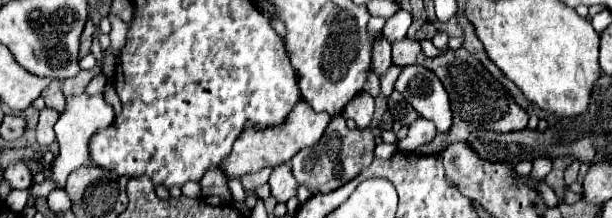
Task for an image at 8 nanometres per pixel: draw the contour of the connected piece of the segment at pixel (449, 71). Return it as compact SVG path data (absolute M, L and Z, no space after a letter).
M402 39L392 43L392 63L406 67L406 65L422 65L436 73L436 77L444 83L444 89L448 89L450 107L452 107L452 127L446 133L438 133L438 137L416 149L416 153L422 155L438 155L448 145L456 141L466 141L466 137L472 131L478 129L490 129L490 131L510 131L510 123L520 123L520 117L528 117L522 107L516 105L516 101L508 95L508 91L484 69L476 57L472 57L466 49L448 49L440 57L426 57L420 49L420 43L416 39Z

